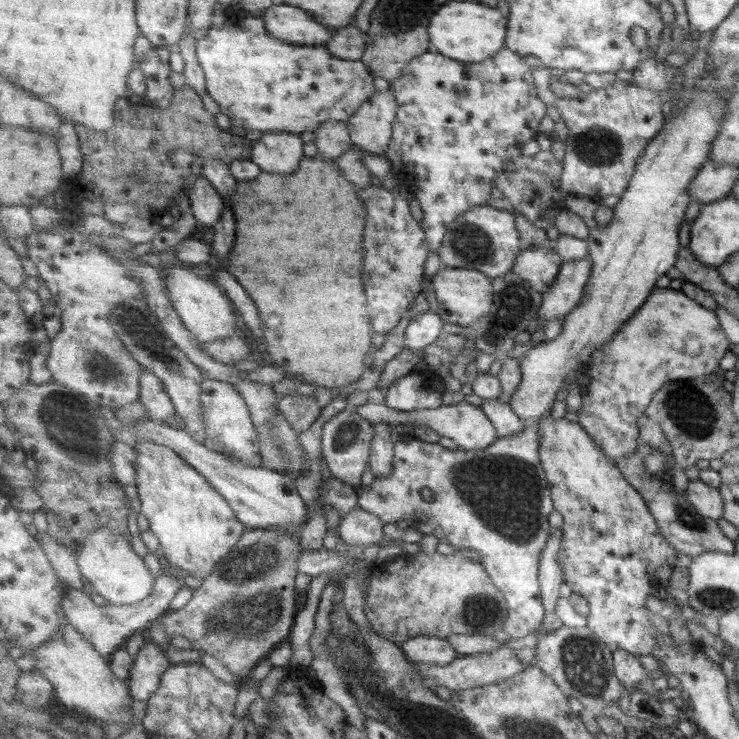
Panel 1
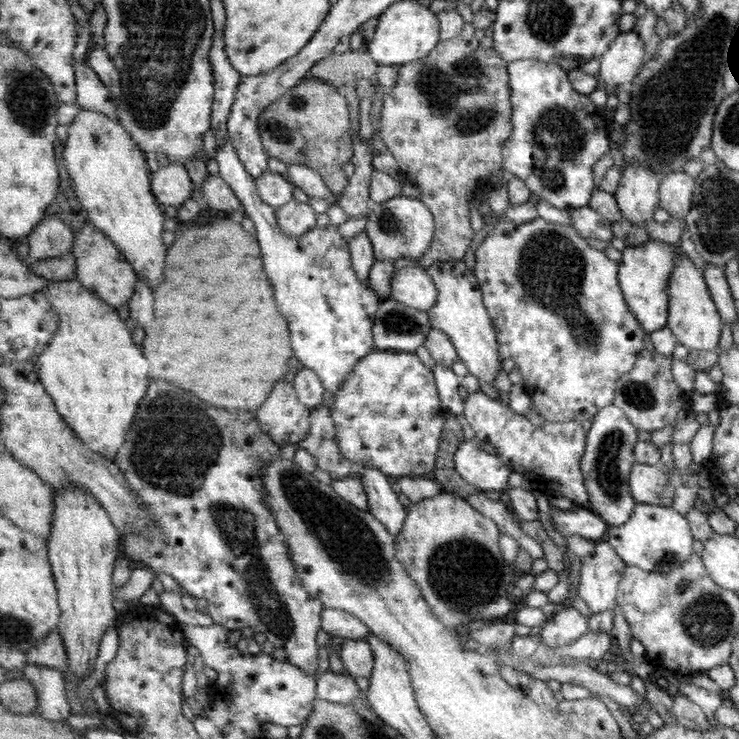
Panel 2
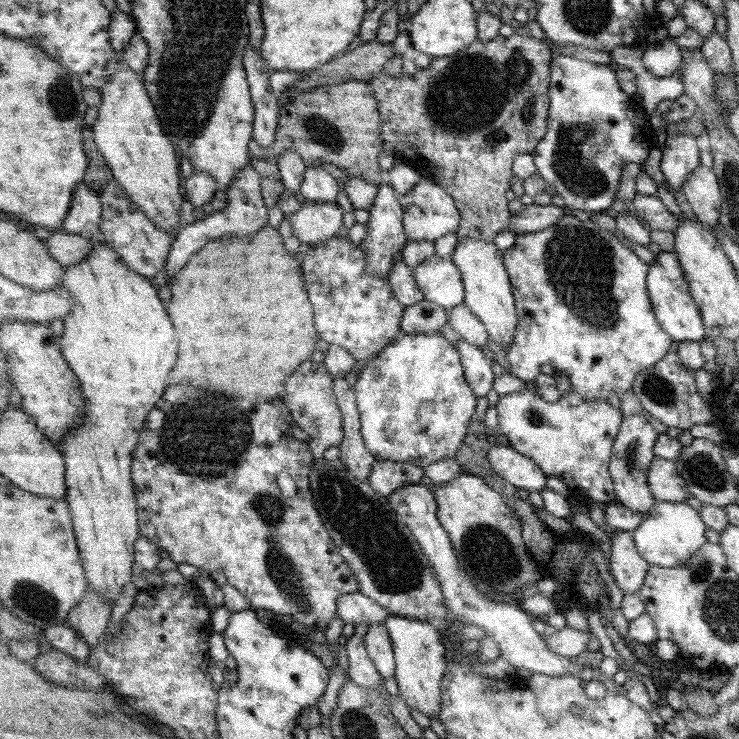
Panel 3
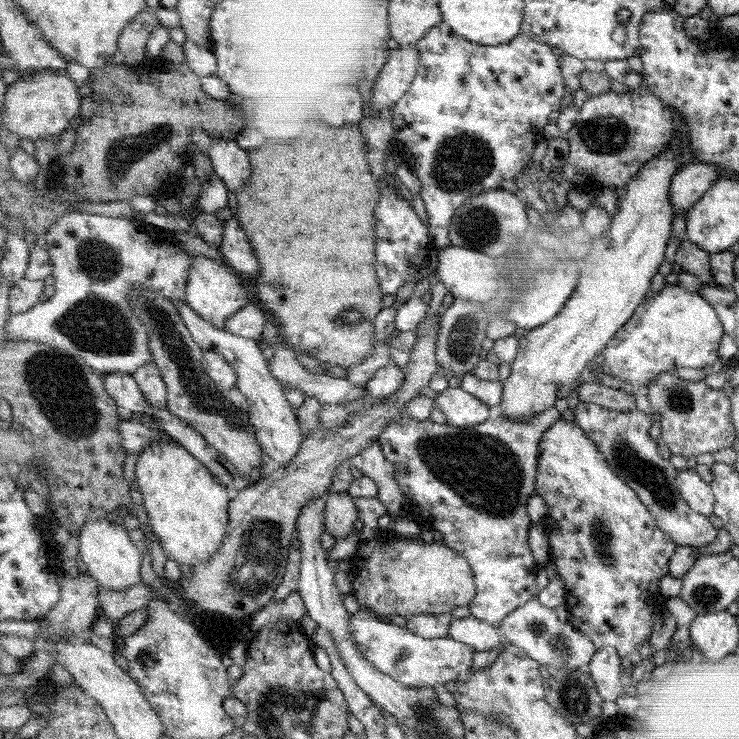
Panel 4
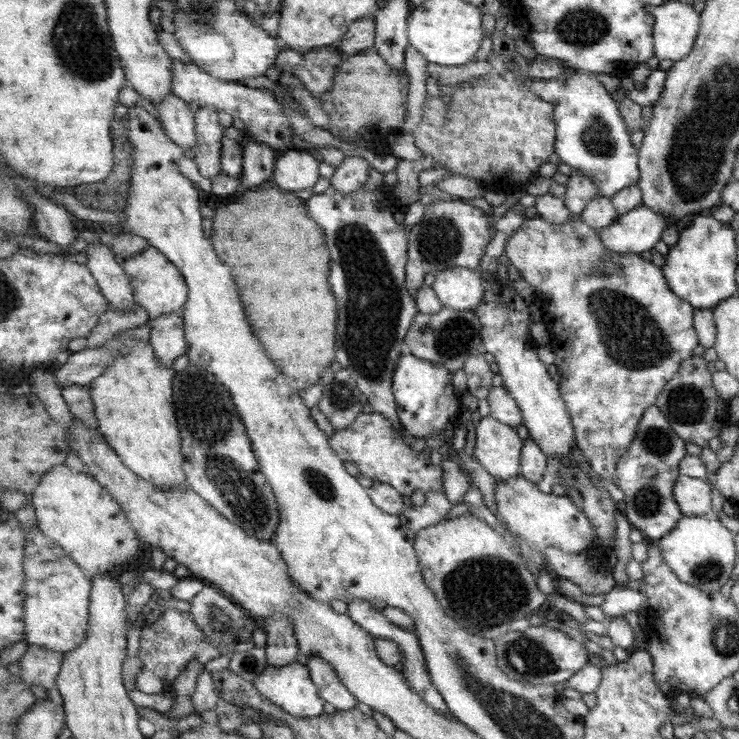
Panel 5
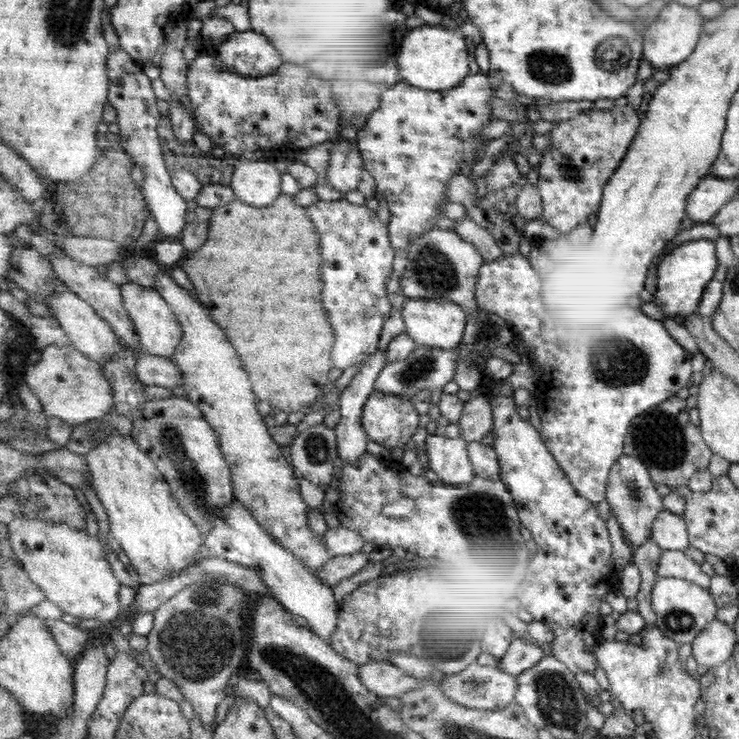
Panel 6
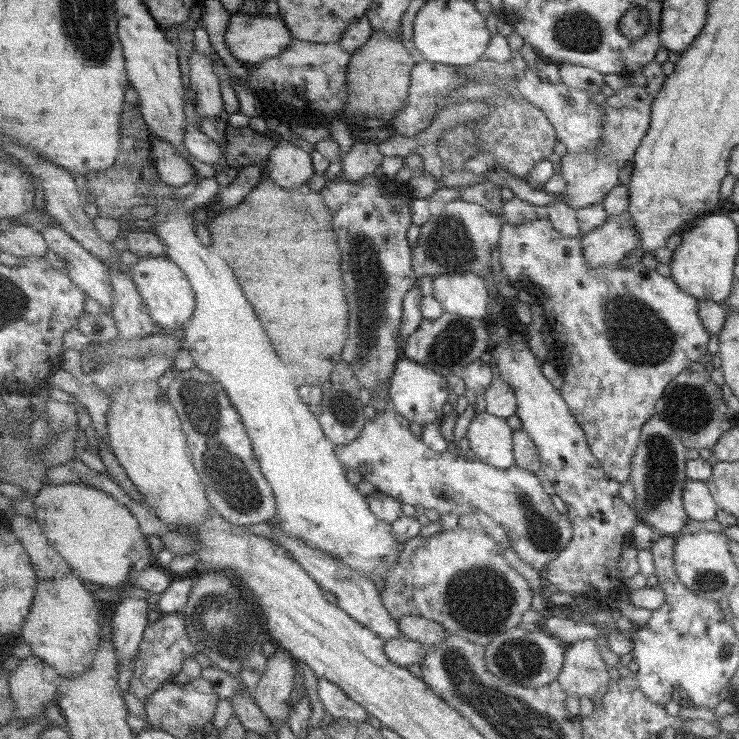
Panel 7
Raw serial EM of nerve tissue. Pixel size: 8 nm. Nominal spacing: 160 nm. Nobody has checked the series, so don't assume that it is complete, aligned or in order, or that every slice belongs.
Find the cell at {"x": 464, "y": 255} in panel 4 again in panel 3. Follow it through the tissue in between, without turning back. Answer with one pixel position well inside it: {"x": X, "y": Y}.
{"x": 440, "y": 280}

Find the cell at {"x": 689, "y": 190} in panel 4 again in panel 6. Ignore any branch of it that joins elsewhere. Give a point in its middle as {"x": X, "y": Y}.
{"x": 704, "y": 203}

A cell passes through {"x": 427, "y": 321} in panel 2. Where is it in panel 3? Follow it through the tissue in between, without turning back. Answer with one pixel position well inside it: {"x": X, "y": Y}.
{"x": 425, "y": 317}

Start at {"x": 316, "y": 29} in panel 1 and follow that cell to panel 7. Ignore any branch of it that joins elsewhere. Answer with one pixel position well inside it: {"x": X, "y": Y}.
{"x": 253, "y": 39}

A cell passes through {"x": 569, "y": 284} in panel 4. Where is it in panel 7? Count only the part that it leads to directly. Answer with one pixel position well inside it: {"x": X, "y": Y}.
{"x": 607, "y": 246}

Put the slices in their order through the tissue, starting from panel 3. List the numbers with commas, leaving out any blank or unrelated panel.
3, 2, 5, 7, 6, 1, 4

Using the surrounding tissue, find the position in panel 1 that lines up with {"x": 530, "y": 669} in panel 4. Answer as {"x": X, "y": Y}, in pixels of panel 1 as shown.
{"x": 550, "y": 684}

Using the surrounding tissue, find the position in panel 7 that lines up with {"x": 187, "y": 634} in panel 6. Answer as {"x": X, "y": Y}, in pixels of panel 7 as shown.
{"x": 219, "y": 610}

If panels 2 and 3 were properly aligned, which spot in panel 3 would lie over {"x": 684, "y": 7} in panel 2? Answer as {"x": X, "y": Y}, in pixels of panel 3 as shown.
{"x": 725, "y": 9}

